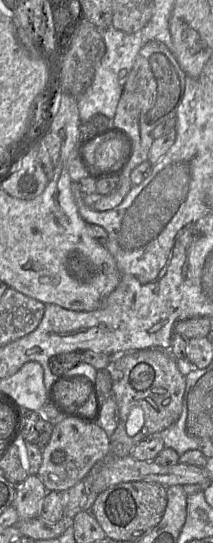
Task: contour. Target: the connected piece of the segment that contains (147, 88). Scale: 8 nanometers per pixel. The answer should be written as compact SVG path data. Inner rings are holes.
M159 41L146 43L136 56L134 65L125 83L112 124L131 140L132 151L118 187L108 195L93 193L84 195L84 203L96 211L108 211L122 203L132 189L131 172L148 161L154 141L152 131L161 123L176 117L177 109L185 91L186 74L169 48Z

